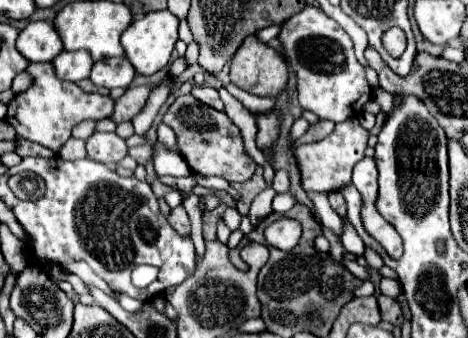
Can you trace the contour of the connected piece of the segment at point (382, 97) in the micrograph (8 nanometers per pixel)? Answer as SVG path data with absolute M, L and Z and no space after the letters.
M378 89L376 91L376 103L382 107L384 113L390 113L392 107L394 107L394 103L396 103L396 97L392 93L384 91L384 89Z

